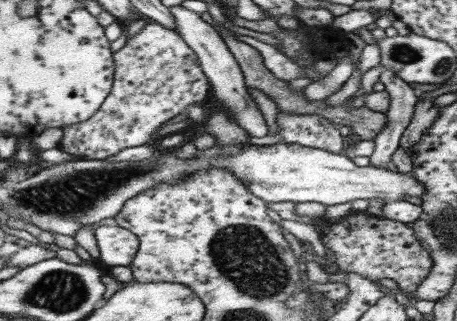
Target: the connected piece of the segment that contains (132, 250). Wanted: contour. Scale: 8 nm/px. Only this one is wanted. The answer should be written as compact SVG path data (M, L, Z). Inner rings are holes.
M110 222L95 225L92 233L98 249L98 259L105 266L128 267L137 253L137 238L127 229Z

